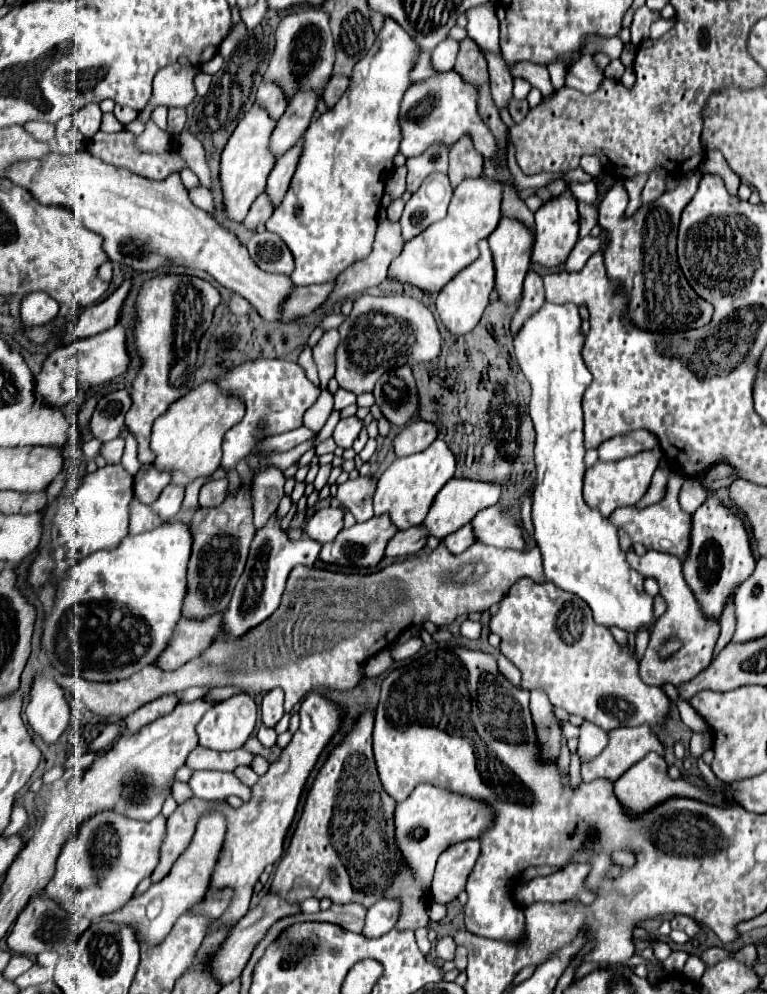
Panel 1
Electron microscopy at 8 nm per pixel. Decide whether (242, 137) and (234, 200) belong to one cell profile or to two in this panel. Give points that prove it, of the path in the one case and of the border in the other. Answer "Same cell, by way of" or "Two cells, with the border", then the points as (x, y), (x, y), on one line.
Same cell, by way of (236, 169)

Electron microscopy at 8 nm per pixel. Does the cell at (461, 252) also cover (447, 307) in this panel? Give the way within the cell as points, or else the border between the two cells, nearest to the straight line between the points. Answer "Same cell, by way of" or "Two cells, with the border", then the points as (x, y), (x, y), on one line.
Two cells, with the border (435, 294), (438, 294), (445, 284), (448, 284), (461, 270), (464, 270), (479, 257), (478, 243), (481, 240), (487, 239)

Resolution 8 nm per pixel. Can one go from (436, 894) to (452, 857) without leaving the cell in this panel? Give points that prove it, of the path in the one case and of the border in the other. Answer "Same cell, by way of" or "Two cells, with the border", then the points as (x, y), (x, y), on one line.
Same cell, by way of (444, 875)

